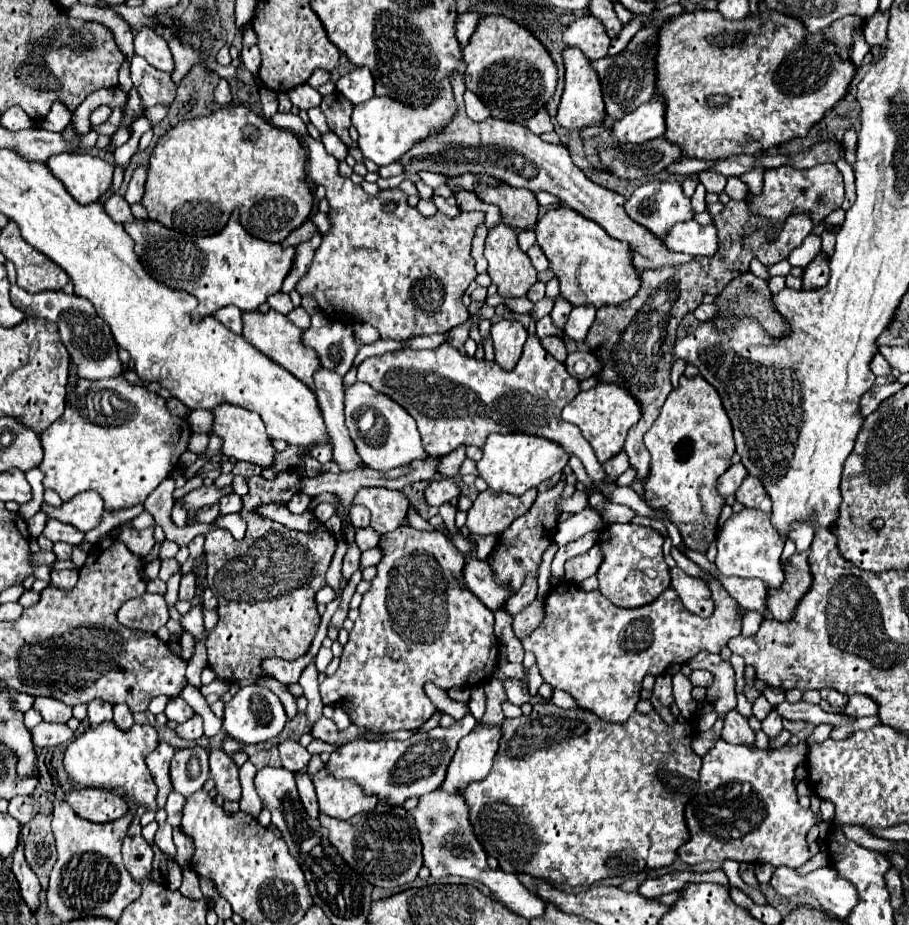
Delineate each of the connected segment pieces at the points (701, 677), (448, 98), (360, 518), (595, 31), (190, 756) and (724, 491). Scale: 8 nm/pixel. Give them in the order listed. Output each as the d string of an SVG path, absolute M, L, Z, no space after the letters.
M694 670L690 674L690 680L692 680L694 686L702 686L702 688L708 688L712 684L712 676L708 672L704 672L704 670Z
M444 80L440 84L440 88L442 88L442 94L438 98L434 98L432 104L426 108L410 108L392 98L378 98L378 96L370 98L364 104L354 106L352 126L360 134L358 146L360 146L362 154L366 158L370 158L372 162L376 162L378 166L386 166L386 164L396 162L406 150L412 148L414 142L418 142L420 138L426 138L432 130L444 128L456 112L456 102L454 102L452 86L448 80Z
M352 506L352 510L350 510L350 520L352 520L352 524L354 524L356 528L368 526L368 522L370 522L370 510L364 508L364 506Z
M590 14L570 22L566 32L562 34L562 40L566 46L580 48L590 60L604 58L610 48L610 36L606 34L604 26Z
M202 746L176 750L170 762L172 786L184 798L190 798L208 780L208 750Z
M732 464L732 466L726 470L726 474L720 476L720 480L718 480L718 492L720 492L724 498L734 496L736 490L740 488L744 476L748 476L748 472L744 470L744 466L742 466L742 464Z

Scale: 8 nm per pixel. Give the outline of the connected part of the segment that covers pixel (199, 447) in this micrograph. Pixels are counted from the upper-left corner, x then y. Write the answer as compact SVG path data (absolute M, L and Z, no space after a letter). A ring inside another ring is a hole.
M192 434L190 442L188 442L188 450L190 452L200 454L200 452L206 450L206 446L208 446L208 434Z

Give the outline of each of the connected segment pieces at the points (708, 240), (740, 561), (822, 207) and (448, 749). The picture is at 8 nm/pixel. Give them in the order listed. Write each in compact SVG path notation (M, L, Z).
M688 220L674 226L664 238L664 244L676 252L692 256L712 256L718 250L718 236L714 226L702 226L696 220Z
M744 508L740 514L732 514L730 520L726 520L726 524L722 526L722 532L718 534L716 542L718 556L714 564L722 576L760 578L770 590L780 590L784 582L784 566L780 560L784 542L772 526L768 514L754 508Z
M818 164L808 170L796 170L792 166L766 170L762 194L760 196L748 194L748 204L752 206L752 212L770 218L776 226L782 226L782 222L790 214L798 212L812 212L812 220L818 226L822 218L826 218L830 212L842 206L842 200L844 200L844 180L836 164Z
M468 710L468 714L450 728L438 726L430 732L414 734L408 740L378 740L378 742L354 740L348 746L340 746L330 754L326 770L334 778L354 780L358 786L362 786L366 794L372 794L378 800L402 806L412 796L420 798L440 788L460 738L464 738L474 730L474 722L476 720L472 712Z

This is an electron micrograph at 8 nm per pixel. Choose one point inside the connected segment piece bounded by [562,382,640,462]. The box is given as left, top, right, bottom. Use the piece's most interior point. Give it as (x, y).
(604, 414)

